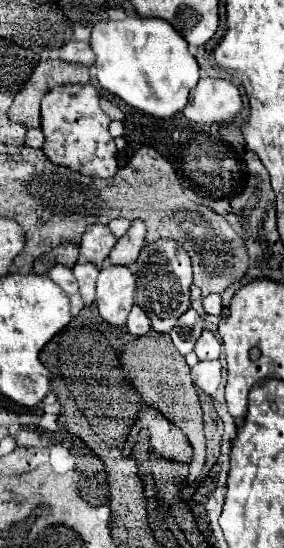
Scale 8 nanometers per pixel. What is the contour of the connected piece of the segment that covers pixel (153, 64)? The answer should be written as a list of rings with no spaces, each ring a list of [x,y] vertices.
[[[133,16],[121,22],[99,22],[91,32],[91,48],[97,56],[95,68],[101,88],[155,118],[183,112],[187,96],[199,80],[197,60],[189,54],[185,38],[161,18]]]

